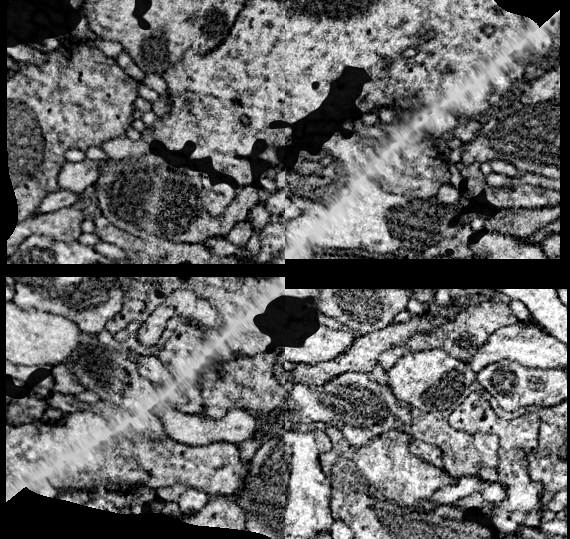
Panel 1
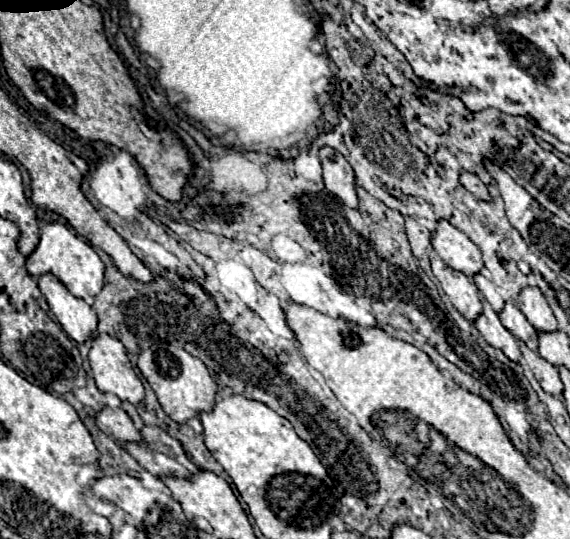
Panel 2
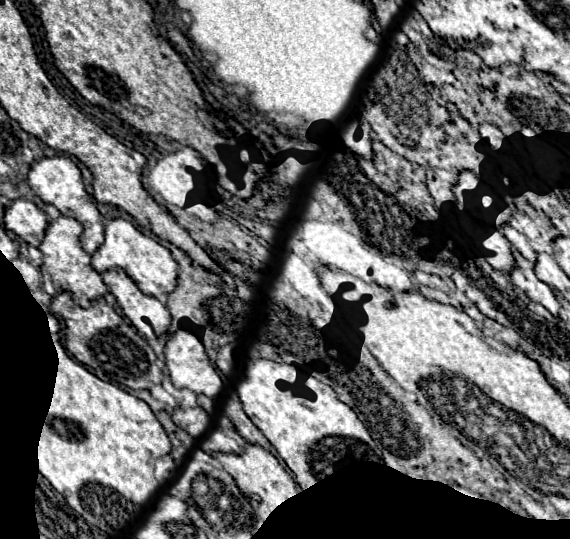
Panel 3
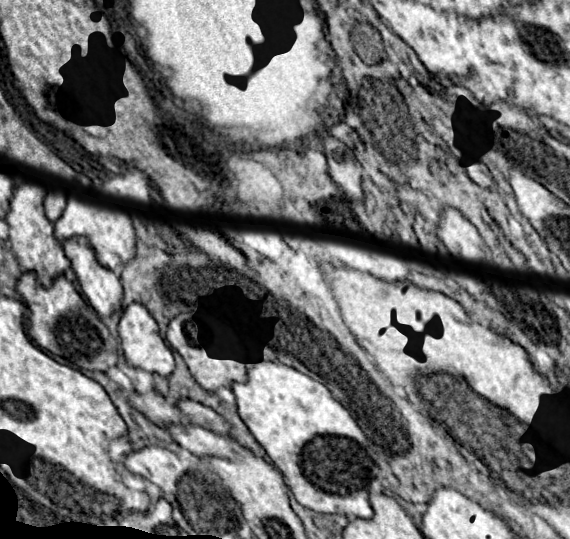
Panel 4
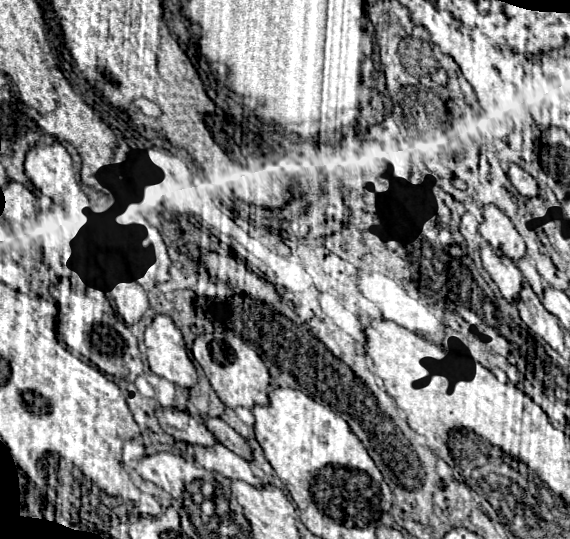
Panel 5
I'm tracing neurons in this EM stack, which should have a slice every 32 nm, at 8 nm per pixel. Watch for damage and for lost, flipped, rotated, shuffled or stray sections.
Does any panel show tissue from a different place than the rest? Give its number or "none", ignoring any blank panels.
1

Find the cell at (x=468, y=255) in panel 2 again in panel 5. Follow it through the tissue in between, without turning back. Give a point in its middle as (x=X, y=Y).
(x=498, y=230)

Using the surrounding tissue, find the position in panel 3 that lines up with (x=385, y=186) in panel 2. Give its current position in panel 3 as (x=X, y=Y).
(x=403, y=141)

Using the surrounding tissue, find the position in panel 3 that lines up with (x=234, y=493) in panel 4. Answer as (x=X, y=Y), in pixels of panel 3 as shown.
(x=251, y=493)

